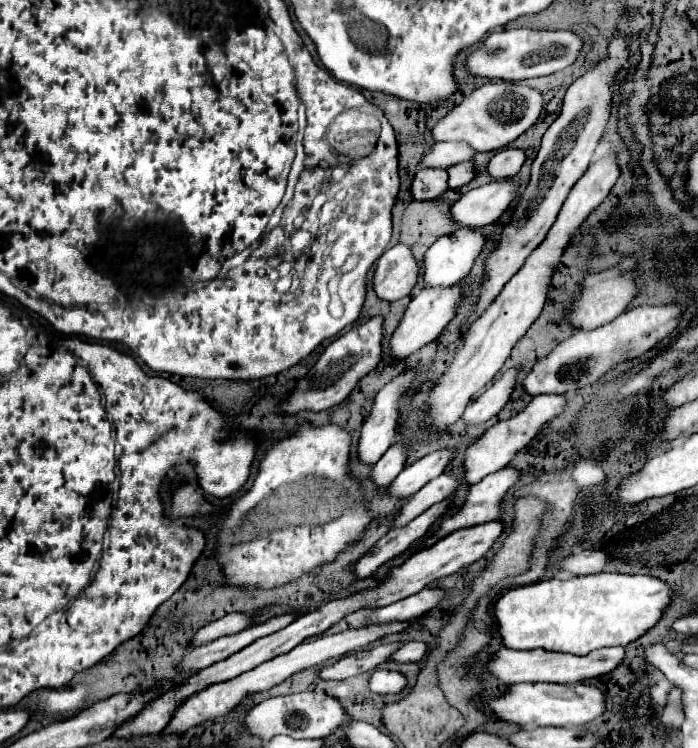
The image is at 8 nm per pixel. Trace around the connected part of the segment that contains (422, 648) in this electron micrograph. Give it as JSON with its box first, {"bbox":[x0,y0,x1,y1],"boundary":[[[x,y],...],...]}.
{"bbox":[389,642,427,662],"boundary":[[[405,642],[399,650],[391,654],[389,660],[393,662],[419,662],[427,652],[427,646],[423,642]]]}

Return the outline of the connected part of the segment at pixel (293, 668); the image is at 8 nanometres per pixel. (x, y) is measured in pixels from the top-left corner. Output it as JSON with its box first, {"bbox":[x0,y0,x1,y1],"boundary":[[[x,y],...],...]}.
{"bbox":[167,622,411,732],"boundary":[[[393,622],[393,624],[387,624],[387,626],[369,626],[369,628],[359,628],[359,630],[347,630],[347,632],[341,632],[341,634],[335,634],[335,636],[321,636],[313,642],[303,642],[299,646],[295,646],[291,652],[287,654],[281,654],[281,656],[275,656],[263,664],[259,664],[257,668],[253,670],[247,670],[231,680],[225,680],[225,682],[219,682],[219,684],[211,684],[207,686],[205,690],[197,692],[195,696],[191,696],[187,702],[183,702],[179,706],[179,710],[173,714],[173,720],[169,722],[167,726],[167,732],[185,732],[187,728],[191,726],[197,726],[201,724],[203,720],[213,720],[217,716],[225,716],[229,714],[245,696],[253,694],[253,692],[261,692],[261,690],[267,690],[267,688],[273,688],[277,686],[279,682],[283,682],[285,678],[289,678],[291,674],[295,672],[301,672],[301,670],[307,670],[307,668],[315,668],[327,660],[335,660],[335,658],[341,658],[349,652],[355,652],[359,648],[363,648],[365,644],[369,642],[375,642],[377,638],[385,636],[385,634],[393,634],[393,632],[401,632],[409,626],[411,622]]]}

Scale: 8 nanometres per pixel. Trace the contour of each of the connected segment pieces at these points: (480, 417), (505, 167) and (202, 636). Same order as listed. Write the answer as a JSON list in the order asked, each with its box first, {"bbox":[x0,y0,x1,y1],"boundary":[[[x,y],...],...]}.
[{"bbox":[461,368,517,426],"boundary":[[[515,368],[507,370],[495,384],[491,384],[477,400],[473,400],[465,414],[461,416],[463,422],[467,426],[475,426],[475,424],[483,424],[487,420],[491,420],[493,416],[499,414],[499,410],[507,404],[507,400],[511,398],[511,392],[515,390],[517,384],[517,372]]]},{"bbox":[487,148,525,180],"boundary":[[[505,148],[505,150],[491,156],[491,160],[487,164],[487,174],[493,180],[501,180],[501,178],[507,180],[507,178],[513,178],[519,172],[523,162],[525,162],[525,152],[523,150]]]},{"bbox":[193,612,255,646],"boundary":[[[233,612],[233,614],[227,614],[227,616],[219,618],[219,620],[211,622],[211,624],[207,624],[207,626],[203,626],[203,628],[195,634],[193,646],[207,644],[207,642],[217,640],[217,638],[221,638],[221,636],[237,634],[237,632],[245,630],[245,628],[251,624],[253,618],[255,618],[255,616],[245,614],[245,612]]]}]

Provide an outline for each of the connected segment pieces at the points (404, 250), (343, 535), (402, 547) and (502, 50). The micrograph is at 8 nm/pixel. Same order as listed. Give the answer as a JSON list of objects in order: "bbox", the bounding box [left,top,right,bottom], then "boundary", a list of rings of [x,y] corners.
[{"bbox":[373,244,419,302],"boundary":[[[405,244],[389,248],[379,260],[373,274],[373,290],[379,300],[395,302],[405,298],[417,282],[419,266]]]},{"bbox":[217,424,373,588],"boundary":[[[301,424],[293,438],[283,440],[267,450],[251,490],[229,506],[221,524],[217,558],[223,562],[229,584],[251,584],[259,588],[281,586],[331,562],[343,548],[361,538],[363,528],[373,516],[363,504],[359,484],[353,482],[345,472],[347,462],[349,434],[335,424],[323,428]]]},{"bbox":[351,500,449,578],"boundary":[[[443,500],[435,506],[431,506],[429,510],[425,510],[421,516],[417,516],[415,520],[411,520],[407,526],[403,528],[393,528],[389,530],[381,540],[375,542],[375,546],[365,554],[361,556],[353,566],[351,566],[351,572],[359,578],[367,578],[371,576],[381,564],[389,562],[391,558],[403,554],[413,542],[421,540],[427,530],[431,528],[431,524],[449,508],[449,500]]]},{"bbox":[465,30,583,82],"boundary":[[[503,30],[487,36],[477,48],[465,58],[465,68],[471,76],[481,76],[489,80],[521,82],[527,78],[549,76],[557,70],[571,66],[581,50],[583,42],[573,32],[543,32],[543,30]]]}]

